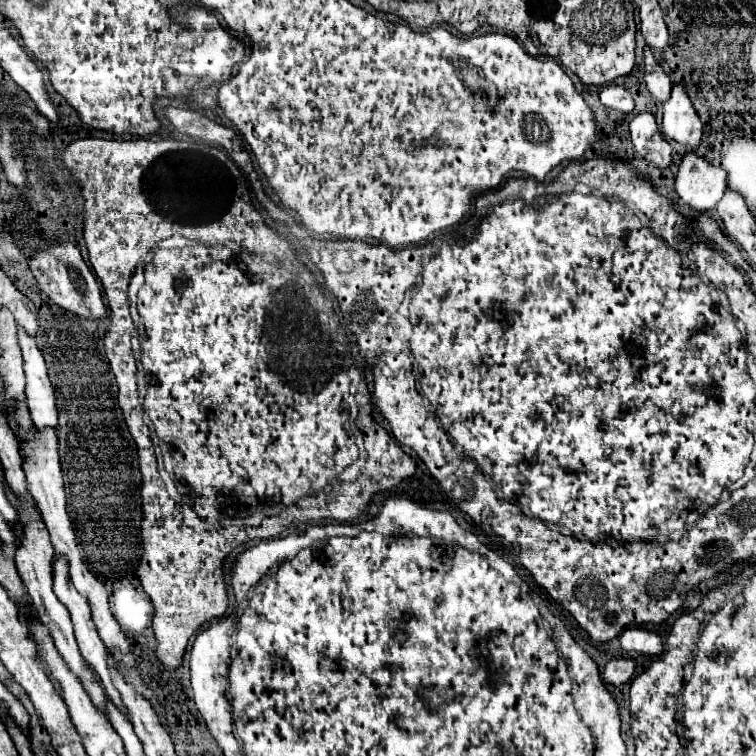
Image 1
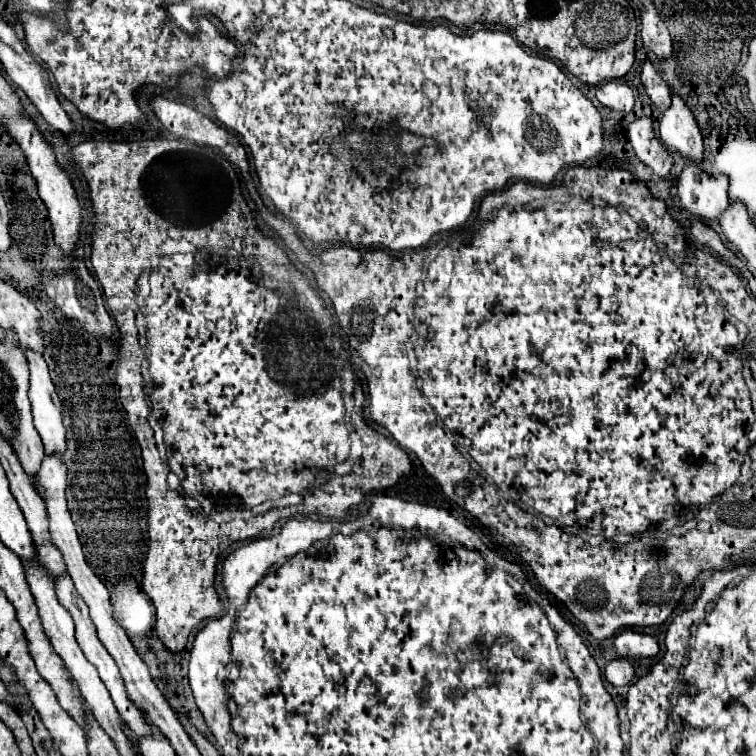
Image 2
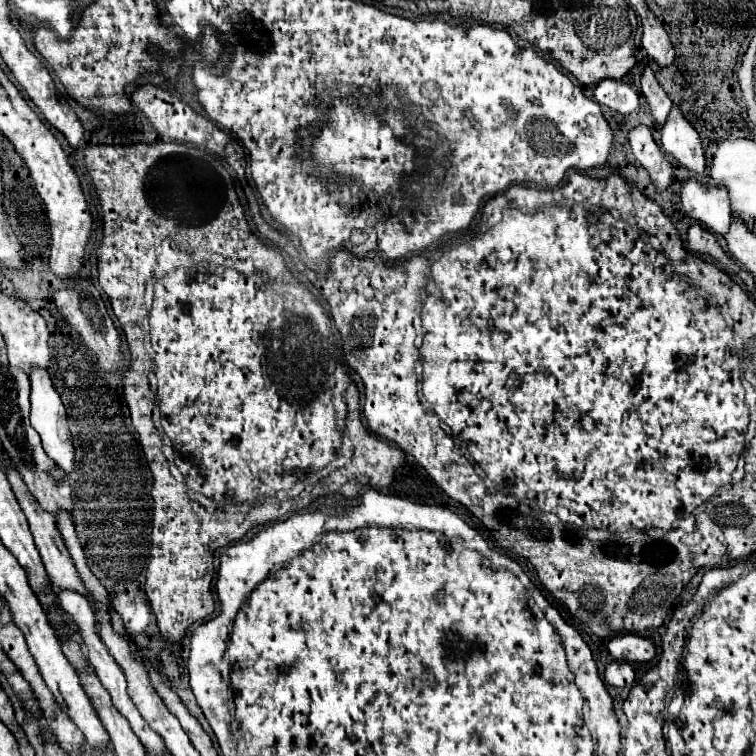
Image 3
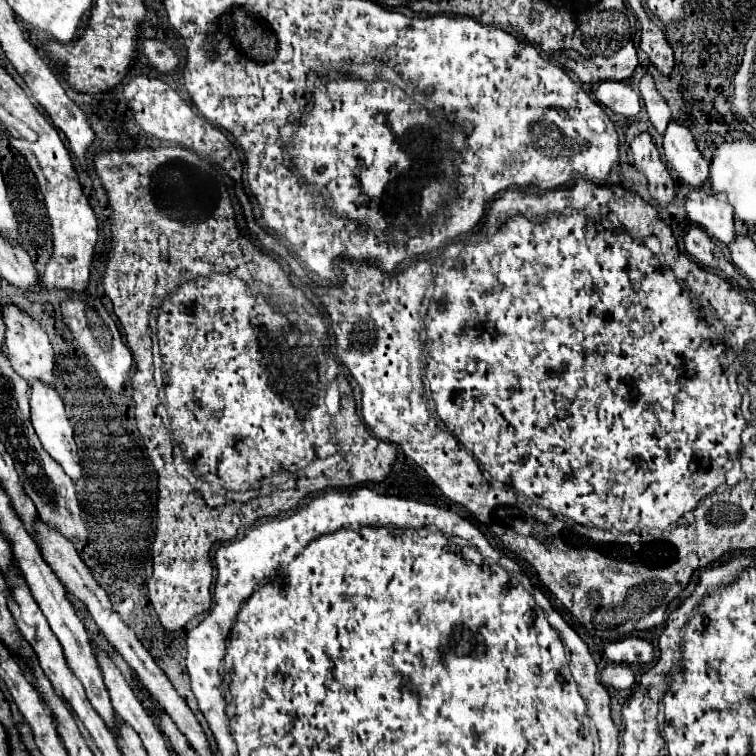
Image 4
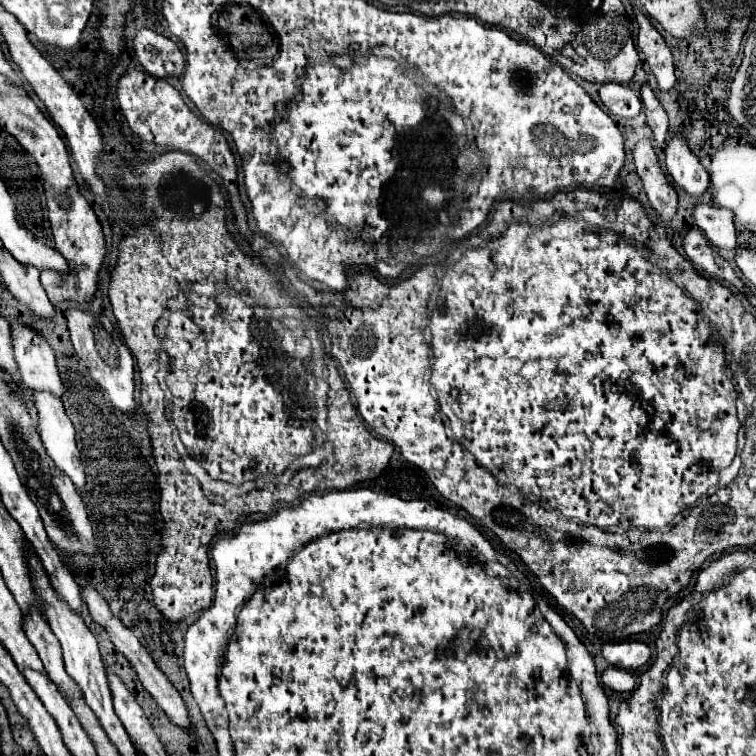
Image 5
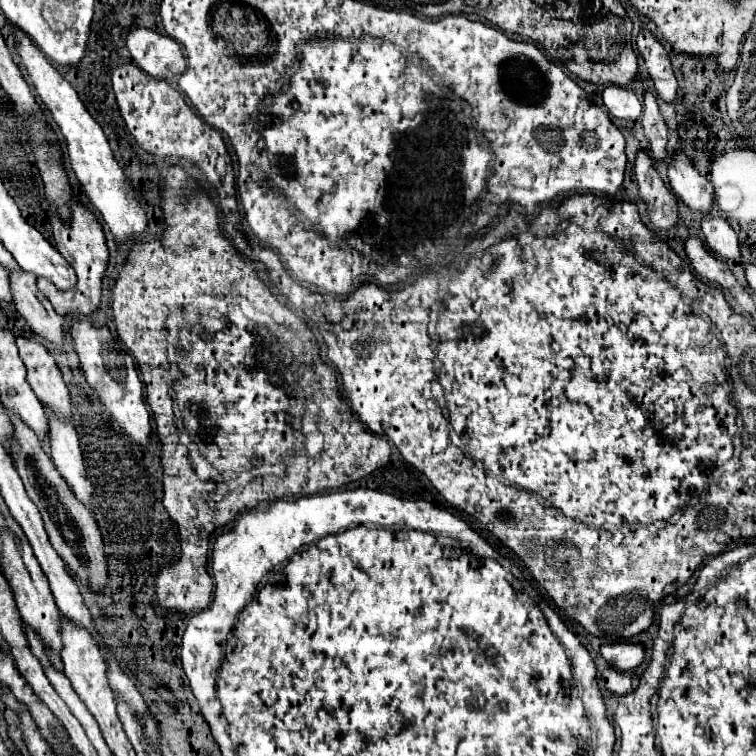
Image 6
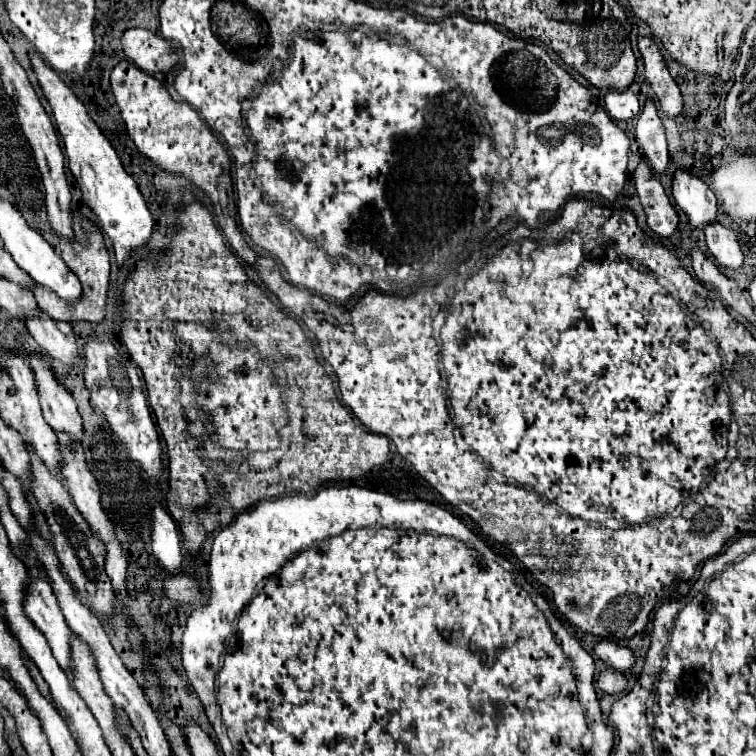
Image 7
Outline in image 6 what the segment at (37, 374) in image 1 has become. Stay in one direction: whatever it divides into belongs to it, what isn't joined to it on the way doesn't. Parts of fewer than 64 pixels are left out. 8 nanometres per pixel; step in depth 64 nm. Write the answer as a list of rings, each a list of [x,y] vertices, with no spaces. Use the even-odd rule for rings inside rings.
[[[44,408],[48,418],[48,448],[50,456],[56,464],[56,470],[68,480],[72,486],[76,498],[90,506],[92,502],[92,482],[86,476],[86,466],[82,458],[82,450],[78,444],[78,434],[72,424],[64,422],[60,416],[56,416],[52,410]]]

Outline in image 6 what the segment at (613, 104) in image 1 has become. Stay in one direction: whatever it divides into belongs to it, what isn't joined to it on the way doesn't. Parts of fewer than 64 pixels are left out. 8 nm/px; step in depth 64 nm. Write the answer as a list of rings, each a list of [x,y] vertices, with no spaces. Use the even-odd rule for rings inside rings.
[[[606,86],[602,92],[602,104],[612,118],[636,120],[642,114],[642,102],[630,88]]]

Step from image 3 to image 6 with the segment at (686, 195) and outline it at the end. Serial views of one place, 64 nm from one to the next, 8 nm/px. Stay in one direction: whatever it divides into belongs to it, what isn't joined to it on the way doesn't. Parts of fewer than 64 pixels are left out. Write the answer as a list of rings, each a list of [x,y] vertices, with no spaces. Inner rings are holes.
[[[706,214],[702,216],[702,232],[706,238],[706,244],[710,246],[710,250],[728,260],[734,262],[740,256],[740,248],[738,248],[738,236],[732,230],[732,226],[728,224],[728,220],[720,214]]]

